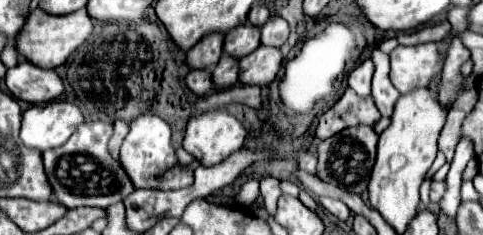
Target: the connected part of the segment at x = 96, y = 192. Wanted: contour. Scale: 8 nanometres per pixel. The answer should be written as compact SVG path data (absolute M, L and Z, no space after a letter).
M85 121L81 123L69 141L63 147L43 151L45 175L53 189L53 199L65 205L67 209L75 209L81 205L91 207L111 207L123 201L135 189L129 175L123 171L119 159L113 159L107 151L107 143L113 135L113 125L103 121Z

